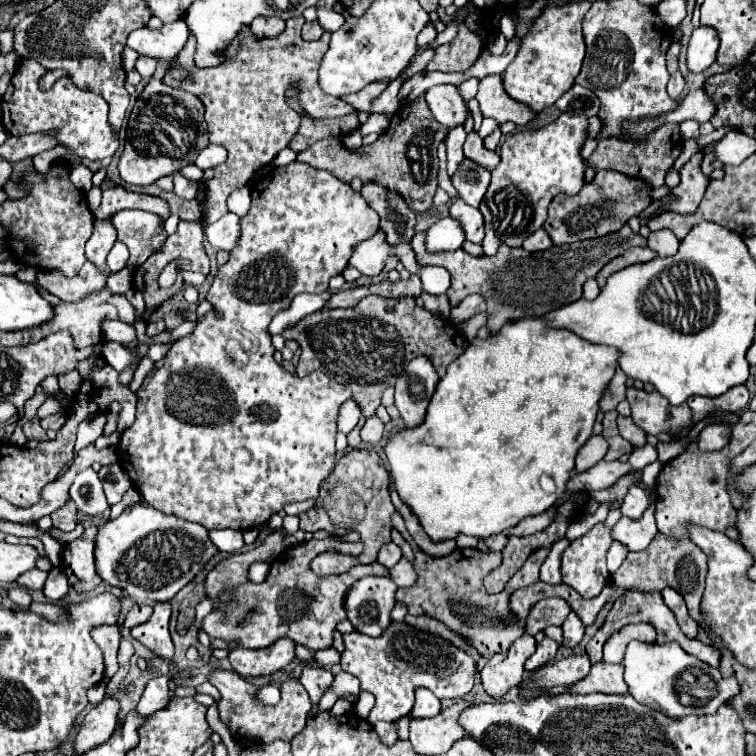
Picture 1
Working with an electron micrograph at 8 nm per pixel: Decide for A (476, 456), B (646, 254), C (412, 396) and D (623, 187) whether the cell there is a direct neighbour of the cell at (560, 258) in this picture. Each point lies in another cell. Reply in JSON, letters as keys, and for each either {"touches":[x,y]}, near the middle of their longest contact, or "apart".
{"A":{"touches":[516,320]},"B":{"touches":[617,256]},"C":"apart","D":{"touches":[589,239]}}

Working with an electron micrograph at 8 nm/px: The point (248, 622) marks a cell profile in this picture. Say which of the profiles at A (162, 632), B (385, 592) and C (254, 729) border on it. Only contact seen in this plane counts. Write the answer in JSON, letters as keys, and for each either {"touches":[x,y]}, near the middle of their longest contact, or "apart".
{"A":"apart","B":{"touches":[351,588]},"C":"apart"}

